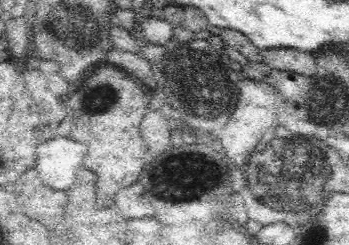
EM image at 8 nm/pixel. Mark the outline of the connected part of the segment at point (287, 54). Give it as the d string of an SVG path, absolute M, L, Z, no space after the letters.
M263 49L259 51L259 55L263 57L263 63L271 69L305 74L305 77L310 78L318 72L315 67L316 59L311 54L295 49Z

